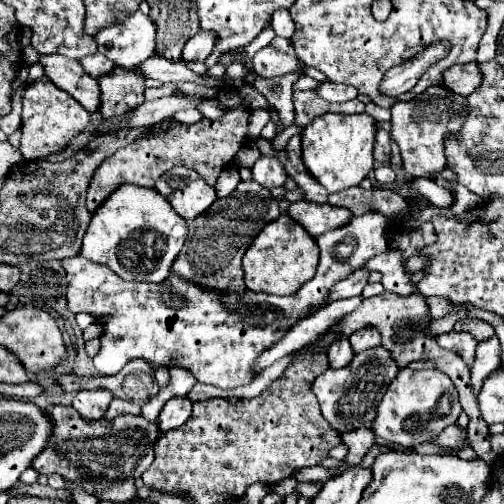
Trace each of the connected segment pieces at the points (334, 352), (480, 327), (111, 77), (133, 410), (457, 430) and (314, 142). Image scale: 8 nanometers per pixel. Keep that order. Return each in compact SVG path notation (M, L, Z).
M340 338L336 342L330 344L328 348L328 362L330 362L330 368L344 368L348 366L348 362L352 362L352 346L350 346L350 340L348 338Z
M464 318L456 324L456 330L464 330L464 332L470 332L474 338L478 340L486 340L486 338L492 338L494 336L494 328L480 320L480 318Z
M116 66L110 74L98 78L100 84L100 114L102 118L112 118L134 110L144 102L146 76L138 70L126 70Z
M114 398L108 406L108 412L106 412L106 418L112 420L120 414L140 414L140 406L136 406L134 402L124 402L120 398Z
M452 424L452 426L448 426L446 430L444 430L444 434L440 434L440 438L436 440L436 444L440 444L440 446L456 446L458 442L462 442L462 440L466 440L468 438L468 430L466 428L460 428L458 424Z
M324 114L302 130L302 160L308 172L328 190L358 186L374 168L376 122L368 114Z

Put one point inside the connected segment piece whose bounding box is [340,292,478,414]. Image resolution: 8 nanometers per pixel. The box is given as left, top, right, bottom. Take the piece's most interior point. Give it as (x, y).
(401, 320)

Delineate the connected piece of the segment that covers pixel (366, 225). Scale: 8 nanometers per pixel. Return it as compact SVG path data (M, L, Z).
M364 214L360 218L354 216L348 226L316 238L320 246L318 270L314 278L290 296L256 294L252 290L204 290L178 274L170 274L160 284L126 282L108 266L78 254L62 262L68 280L68 308L72 312L88 312L104 324L100 352L94 356L94 366L100 374L116 374L128 360L144 358L152 366L186 368L204 384L232 390L256 378L252 370L254 360L298 320L328 302L330 288L336 282L348 278L370 258L386 252L386 224L386 218L380 218L380 214Z

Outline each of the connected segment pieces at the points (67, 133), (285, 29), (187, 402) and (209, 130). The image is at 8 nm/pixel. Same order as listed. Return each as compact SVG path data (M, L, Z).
M48 76L28 84L22 96L22 138L20 154L24 160L38 160L62 152L70 140L90 124L90 114L70 94L54 86Z
M278 10L278 14L272 16L272 30L276 32L276 36L282 38L290 38L294 32L294 22L288 14L288 10Z
M170 398L160 412L158 426L162 432L178 428L190 418L190 414L192 414L192 400L190 398Z
M238 104L226 110L222 120L202 118L196 124L180 124L180 122L158 122L154 126L154 134L148 138L138 138L132 144L116 150L110 158L98 166L90 188L86 206L94 212L118 186L136 184L144 188L154 188L156 180L174 166L186 166L196 170L206 182L214 184L224 166L234 162L236 154L248 142L248 118L250 108L246 104Z

